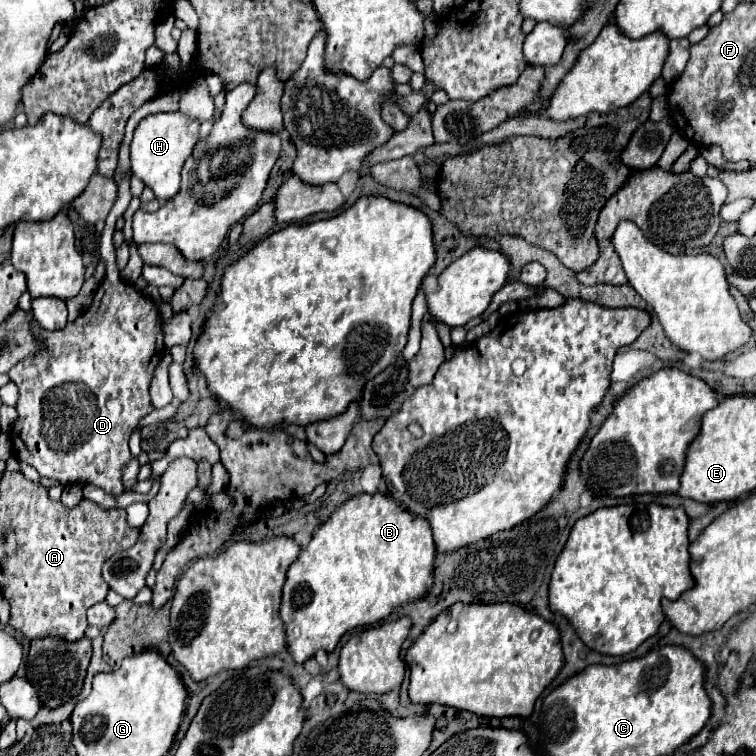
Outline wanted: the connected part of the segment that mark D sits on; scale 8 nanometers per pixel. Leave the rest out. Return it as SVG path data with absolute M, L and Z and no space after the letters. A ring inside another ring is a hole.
M130 174L118 186L118 198L106 218L106 226L102 230L100 256L106 266L106 276L100 282L92 306L80 314L74 322L68 322L60 332L48 332L32 320L30 328L34 338L40 342L40 350L20 360L10 372L10 380L18 386L20 398L16 404L18 410L18 432L12 432L12 452L20 462L30 464L38 470L38 474L60 482L60 484L94 484L102 488L106 494L120 496L124 492L122 470L132 460L128 450L128 440L132 430L140 424L144 416L148 416L154 406L148 396L148 386L152 380L152 372L156 360L160 360L160 352L164 354L162 342L162 322L158 306L146 298L142 292L136 292L134 286L126 284L120 278L120 270L114 262L114 224L120 214L130 204L128 196Z

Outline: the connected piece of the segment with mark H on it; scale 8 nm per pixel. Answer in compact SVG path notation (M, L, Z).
M162 112L144 118L134 130L134 140L130 144L130 164L132 176L140 178L148 186L156 200L170 200L180 188L180 172L188 160L194 144L198 142L198 122L186 118L180 112Z

